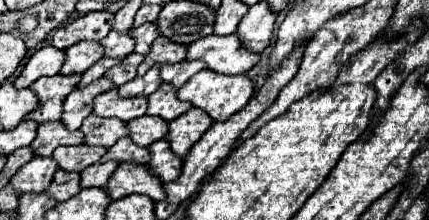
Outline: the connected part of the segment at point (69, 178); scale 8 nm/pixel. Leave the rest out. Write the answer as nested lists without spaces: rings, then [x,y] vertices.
[[[58,169],[50,187],[44,193],[50,195],[52,199],[56,199],[56,201],[66,201],[80,191],[78,181],[80,181],[80,173],[68,173],[68,171]]]

